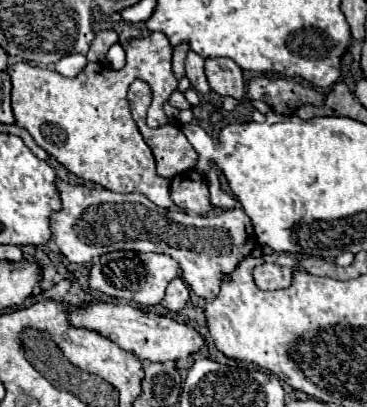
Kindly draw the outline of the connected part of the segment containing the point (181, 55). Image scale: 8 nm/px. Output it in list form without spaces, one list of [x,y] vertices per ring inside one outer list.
[[[177,47],[175,53],[173,53],[173,71],[175,71],[177,77],[183,77],[185,75],[185,69],[183,69],[185,55],[187,55],[187,47]]]

